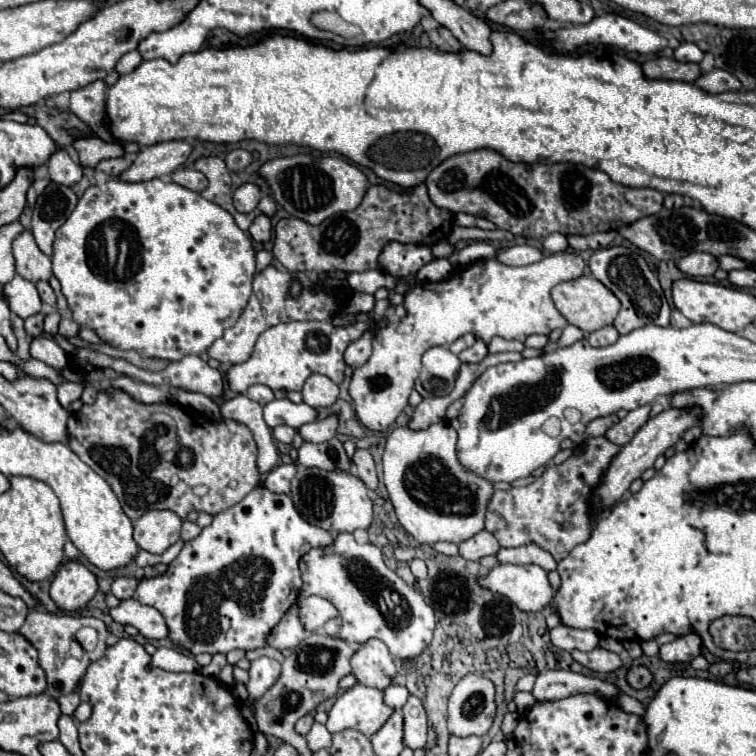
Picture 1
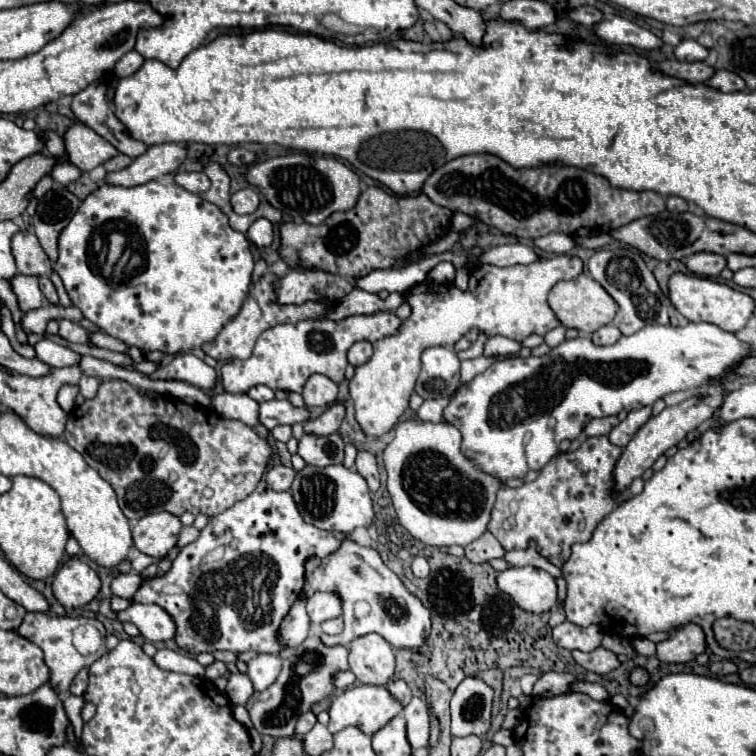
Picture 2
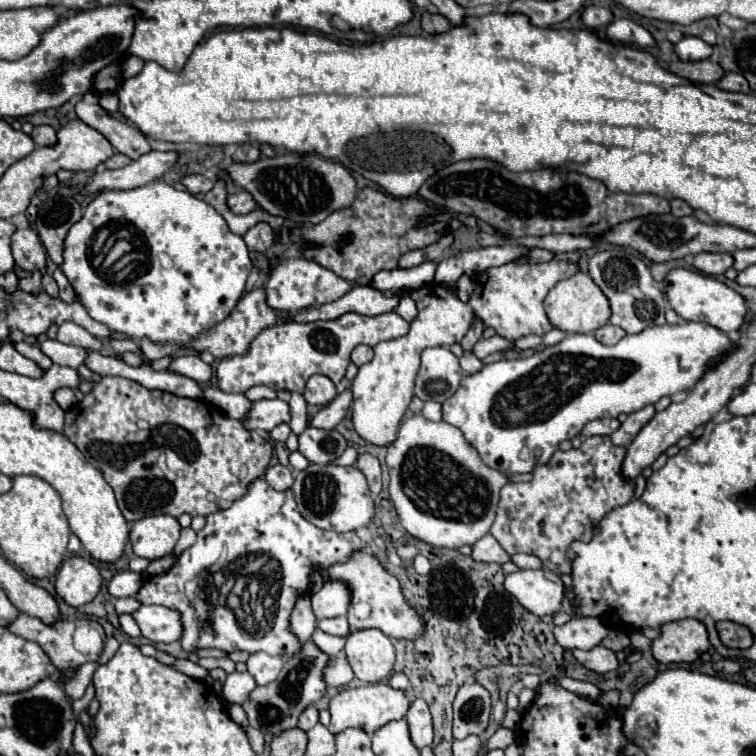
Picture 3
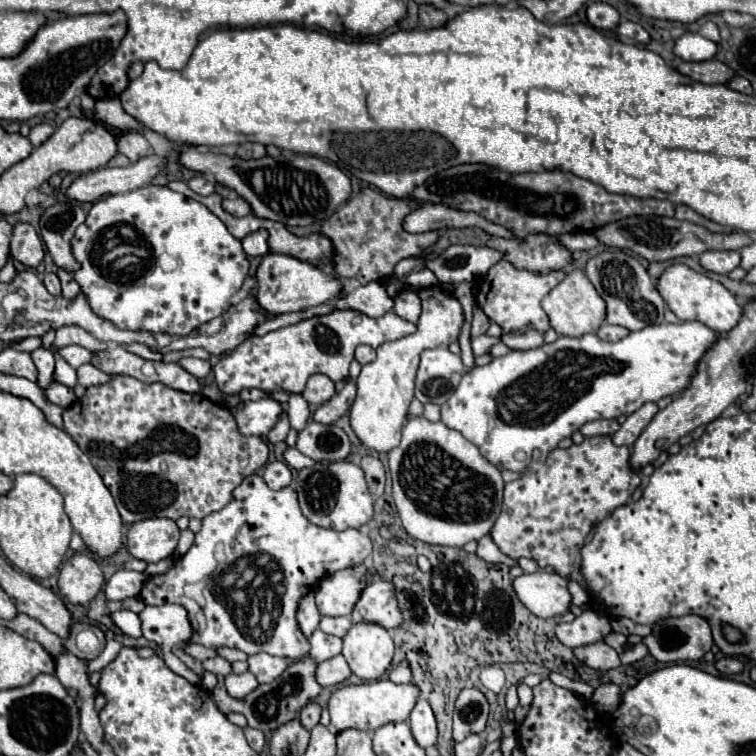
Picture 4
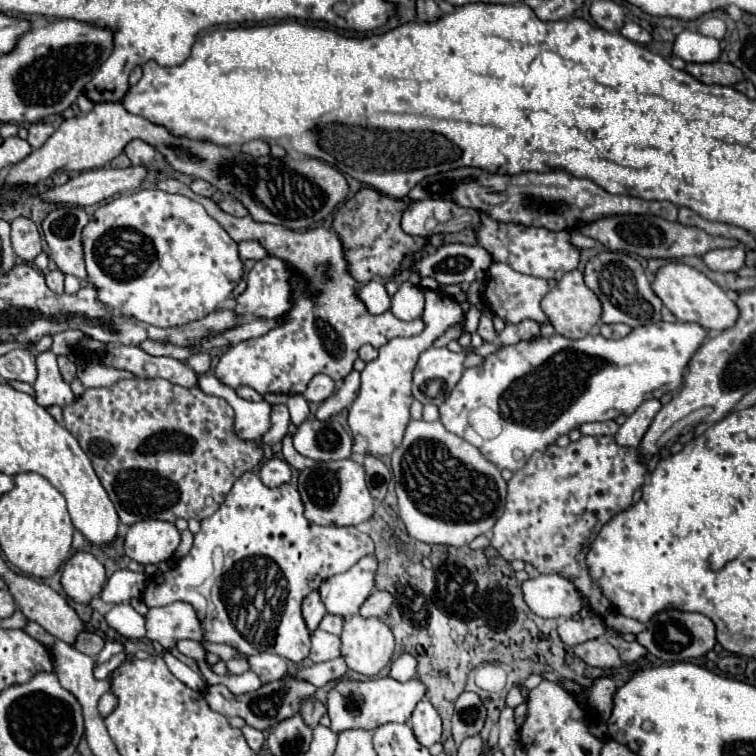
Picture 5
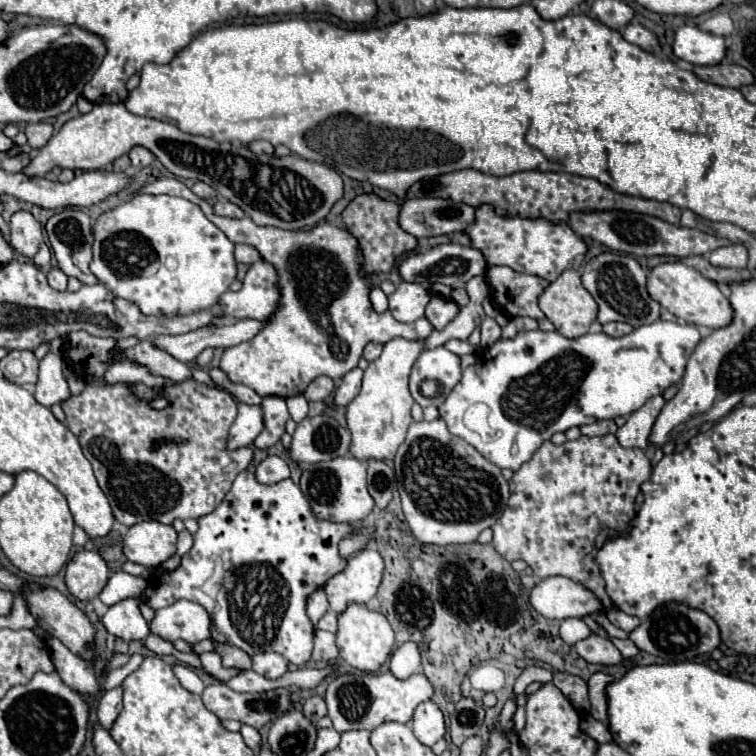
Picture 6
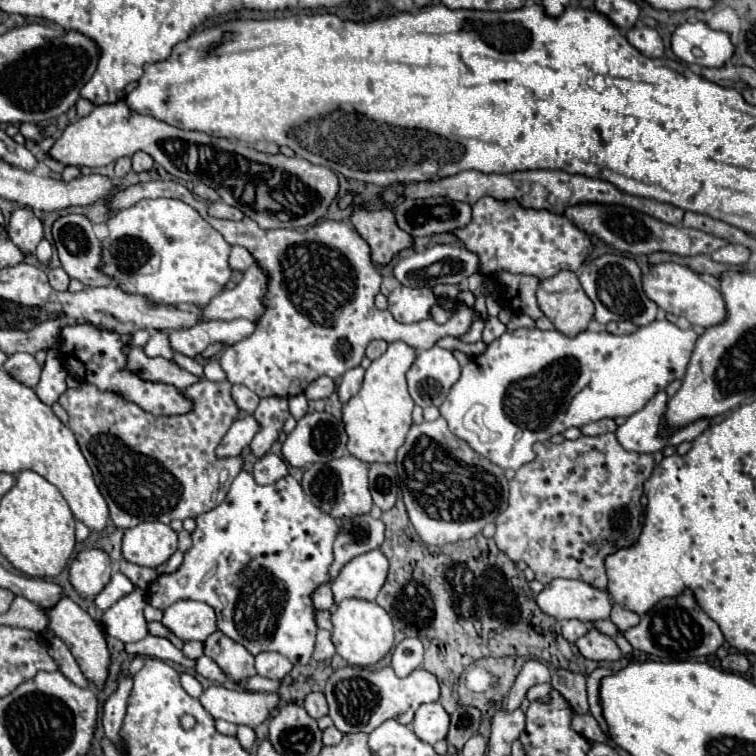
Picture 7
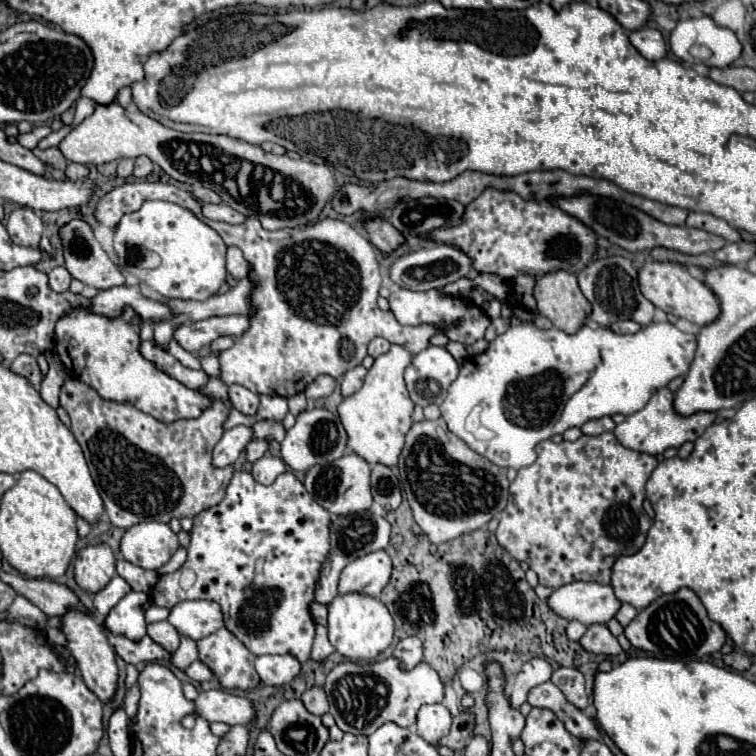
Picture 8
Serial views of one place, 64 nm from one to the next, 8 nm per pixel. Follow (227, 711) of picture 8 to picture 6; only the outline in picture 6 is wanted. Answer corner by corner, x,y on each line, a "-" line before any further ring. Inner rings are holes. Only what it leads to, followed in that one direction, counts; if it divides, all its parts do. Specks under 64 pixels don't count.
222,682
206,686
206,690
202,692
202,702
218,718
222,718
222,720
238,720
238,722
248,724
252,728
262,728
262,726
274,722
278,716
292,710
292,698
290,698
288,688
276,688
276,690
260,692
260,694
240,694
240,692
234,692
232,688
228,688

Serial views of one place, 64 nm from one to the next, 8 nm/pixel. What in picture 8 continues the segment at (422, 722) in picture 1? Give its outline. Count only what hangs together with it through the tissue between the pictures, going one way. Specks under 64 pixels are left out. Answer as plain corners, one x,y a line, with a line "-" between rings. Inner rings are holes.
430,704
422,706
416,718
416,734
420,734
428,744
436,744
450,732
452,716
446,706

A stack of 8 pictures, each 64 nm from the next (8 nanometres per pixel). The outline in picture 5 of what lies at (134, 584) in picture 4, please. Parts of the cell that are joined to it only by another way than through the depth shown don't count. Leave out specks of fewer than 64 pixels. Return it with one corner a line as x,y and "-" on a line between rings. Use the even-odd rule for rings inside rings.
116,570
108,578
100,598
104,602
112,602
112,604
128,602
130,598
136,598
136,596
140,596
144,592
146,580
148,580
146,574
132,572
132,570

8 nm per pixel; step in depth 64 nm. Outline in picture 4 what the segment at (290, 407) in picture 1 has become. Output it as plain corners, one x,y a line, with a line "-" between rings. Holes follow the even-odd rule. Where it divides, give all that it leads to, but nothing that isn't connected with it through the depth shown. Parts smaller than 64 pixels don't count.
262,398
256,402
244,402
234,410
236,424
242,434
266,436
278,422
284,406
272,398

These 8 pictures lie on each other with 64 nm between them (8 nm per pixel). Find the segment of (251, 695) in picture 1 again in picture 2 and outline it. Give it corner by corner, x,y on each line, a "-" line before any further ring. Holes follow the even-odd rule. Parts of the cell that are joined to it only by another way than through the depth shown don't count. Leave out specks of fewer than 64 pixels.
258,654
258,658
248,662
248,678
254,686
256,692
266,690
280,674
282,668
282,658
272,656
272,654

